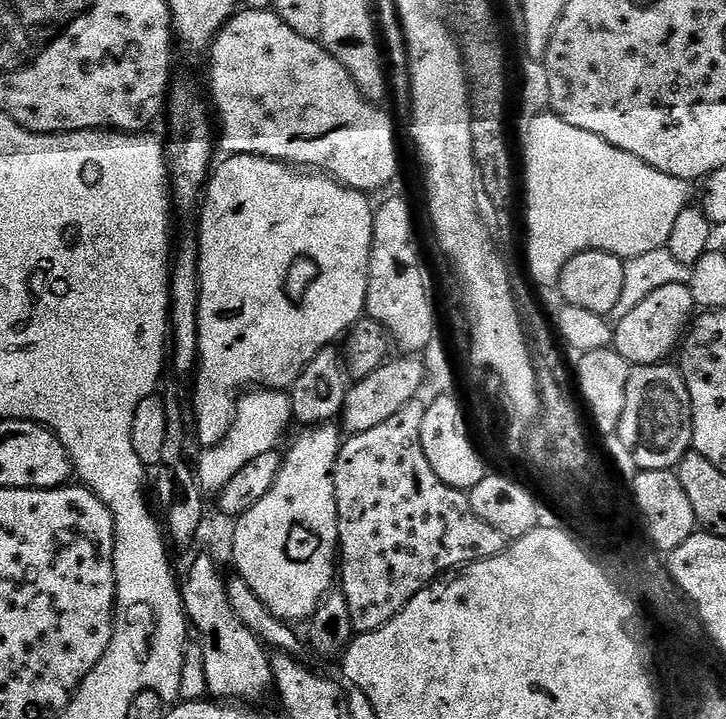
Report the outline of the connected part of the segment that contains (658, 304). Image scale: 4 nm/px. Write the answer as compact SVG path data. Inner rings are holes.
M675 283L654 290L650 297L634 310L623 313L613 329L613 347L626 358L629 365L658 364L675 351L688 330L696 312L693 302L693 292L689 285Z

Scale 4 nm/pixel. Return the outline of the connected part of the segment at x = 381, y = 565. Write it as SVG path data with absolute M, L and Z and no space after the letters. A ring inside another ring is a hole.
M420 398L411 400L406 406L402 406L402 410L398 410L398 414L393 414L392 417L386 418L386 422L374 426L374 430L349 435L341 443L340 452L336 456L336 465L332 471L332 477L334 478L334 490L336 491L338 534L340 535L338 584L346 598L346 603L350 605L350 622L352 623L352 631L356 634L373 632L381 628L386 622L390 622L390 618L398 615L422 589L433 583L431 580L438 579L443 572L448 572L451 568L460 570L469 564L476 563L477 560L483 560L486 556L495 556L498 551L496 543L501 543L502 540L490 525L482 522L482 518L478 518L478 514L474 514L474 510L470 506L468 492L454 486L446 486L446 482L442 482L442 478L438 478L438 474L434 474L430 462L426 462L426 450L422 450L422 418L424 417L426 404L425 401L422 401L423 399Z

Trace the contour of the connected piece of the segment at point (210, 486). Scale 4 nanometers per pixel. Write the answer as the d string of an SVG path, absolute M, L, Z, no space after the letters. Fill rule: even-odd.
M270 388L245 391L236 401L234 422L230 426L226 438L222 438L222 442L216 448L205 448L199 453L201 455L200 465L197 463L194 471L197 480L200 481L201 492L205 494L220 493L226 484L230 482L230 478L234 478L234 474L238 474L238 470L242 470L250 462L254 462L254 458L273 455L277 451L276 447L279 446L280 439L287 434L288 427L293 427L293 424L292 397L287 391Z

